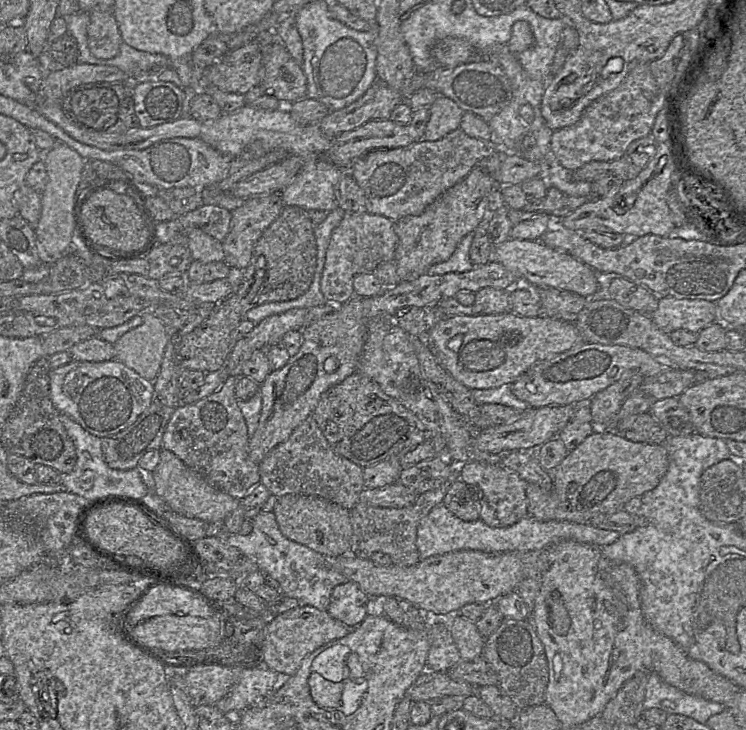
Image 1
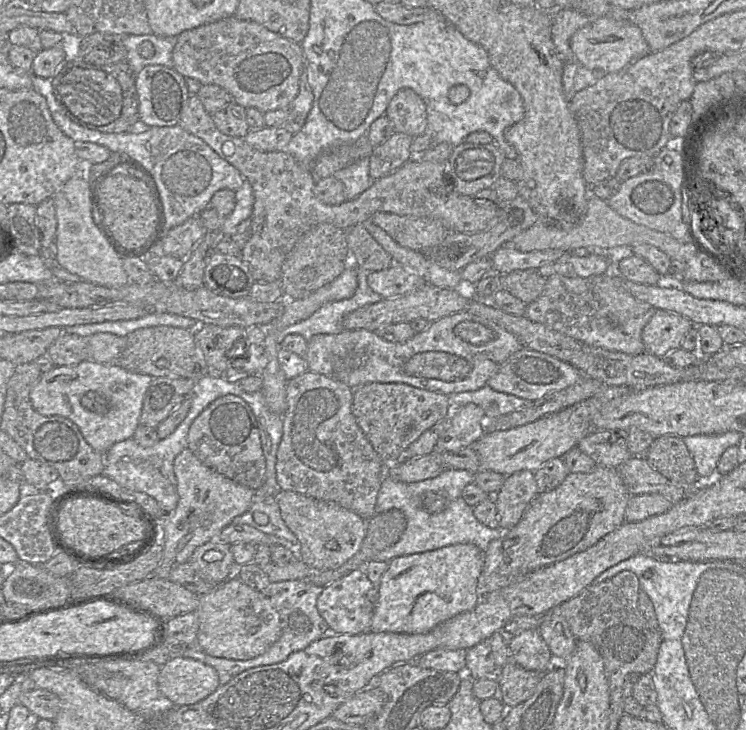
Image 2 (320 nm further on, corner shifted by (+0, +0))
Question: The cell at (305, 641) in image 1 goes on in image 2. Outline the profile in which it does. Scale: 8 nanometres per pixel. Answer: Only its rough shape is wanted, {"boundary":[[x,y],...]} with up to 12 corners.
{"boundary":[[238,577],[201,595],[196,646],[250,660],[281,634],[269,598]]}

